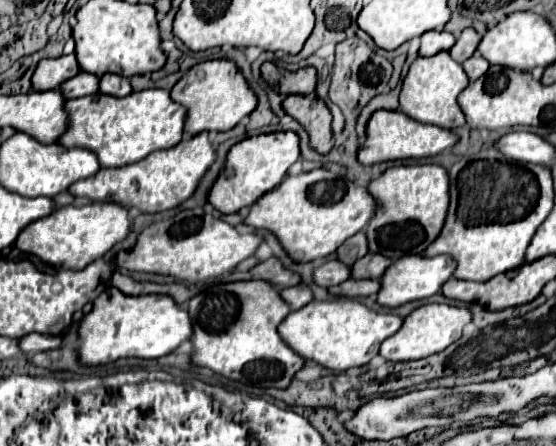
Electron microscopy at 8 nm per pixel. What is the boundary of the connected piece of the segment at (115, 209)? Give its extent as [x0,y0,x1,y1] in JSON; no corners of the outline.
[16,204,132,270]

